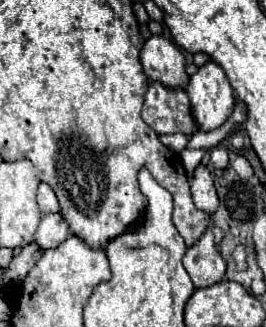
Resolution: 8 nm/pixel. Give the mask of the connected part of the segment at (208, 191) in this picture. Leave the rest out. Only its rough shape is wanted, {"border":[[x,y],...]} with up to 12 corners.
{"border":[[205,164],[189,180],[193,202],[213,214],[219,198]]}

